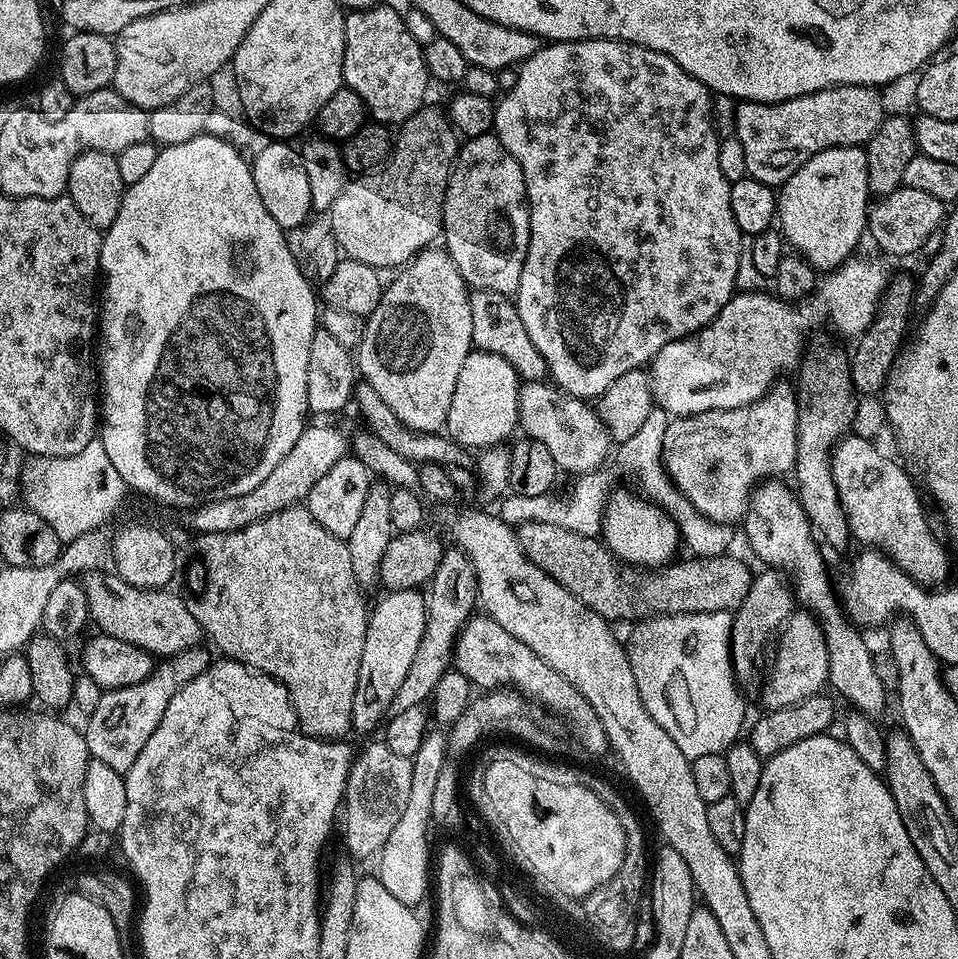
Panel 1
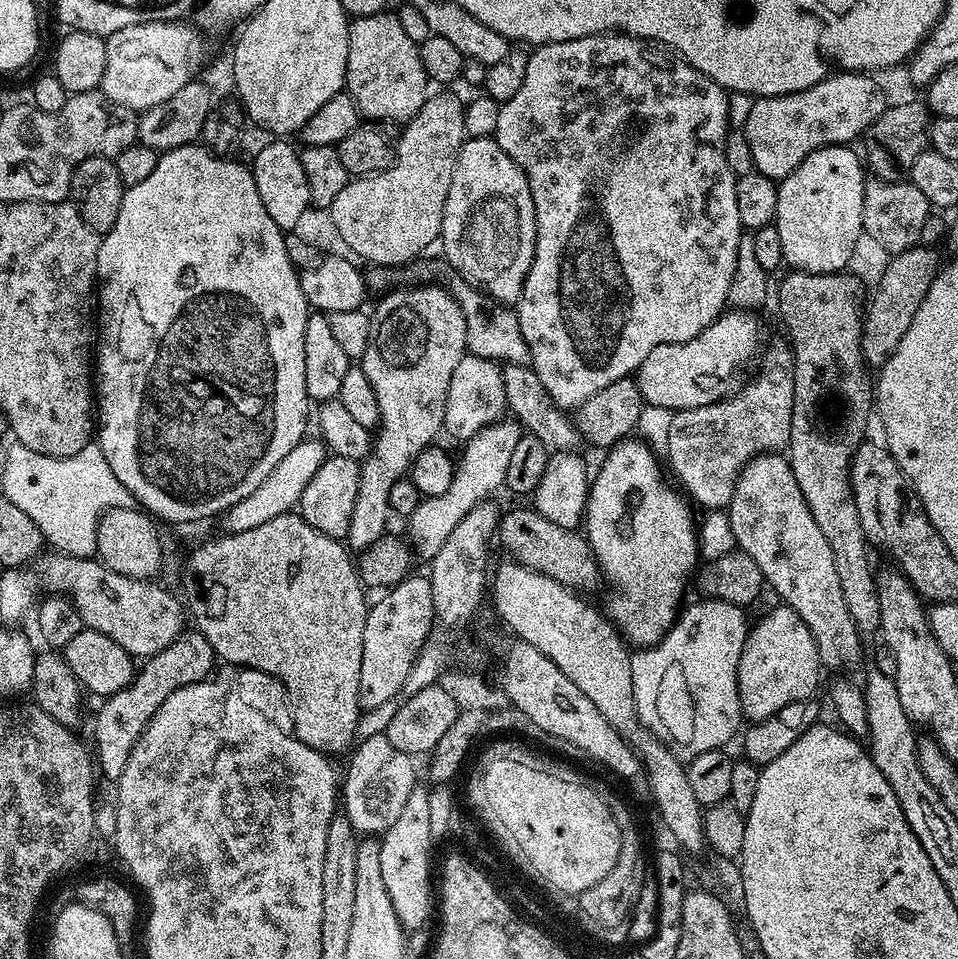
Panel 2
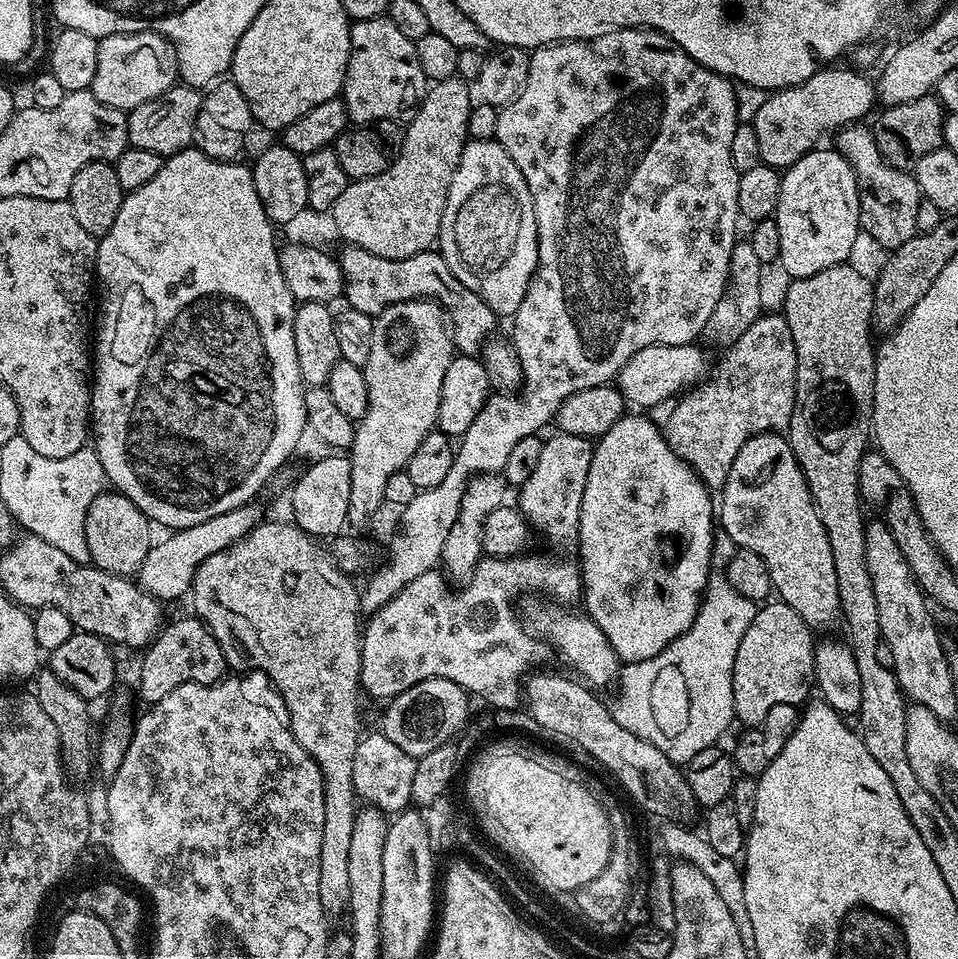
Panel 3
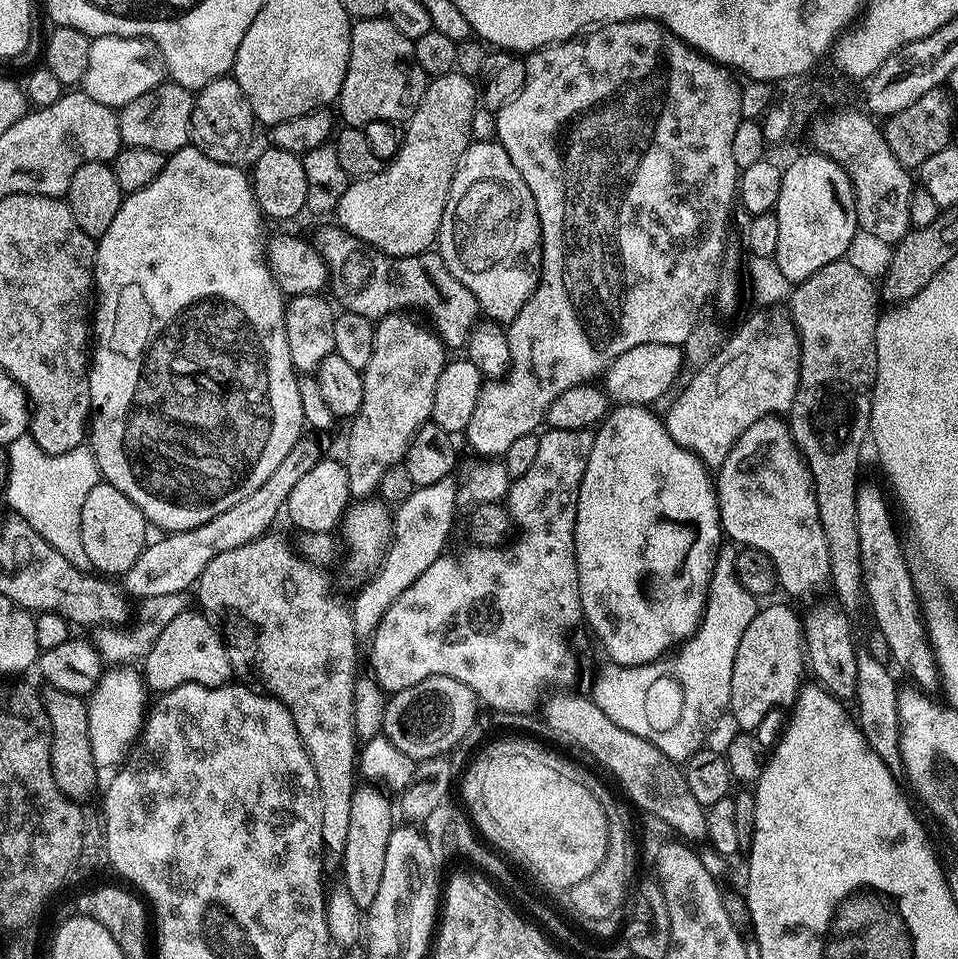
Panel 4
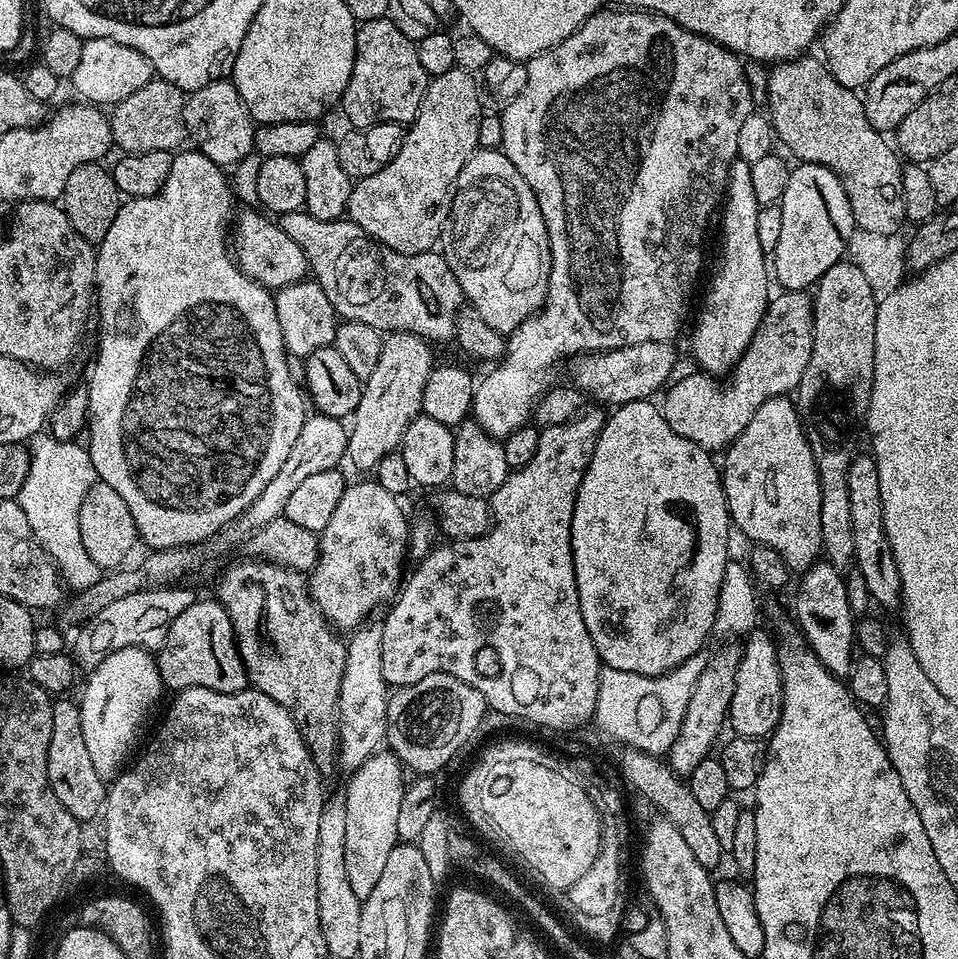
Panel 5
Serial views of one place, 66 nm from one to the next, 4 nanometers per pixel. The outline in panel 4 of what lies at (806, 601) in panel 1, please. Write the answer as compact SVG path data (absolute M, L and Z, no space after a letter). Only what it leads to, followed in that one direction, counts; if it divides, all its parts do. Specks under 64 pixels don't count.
M775 415L754 422L754 426L734 442L730 454L726 454L720 463L714 481L723 535L733 545L753 548L768 555L781 589L785 588L792 596L804 596L819 584L829 583L830 550L826 550L826 534L822 534L822 522L818 518L814 482L787 419Z

